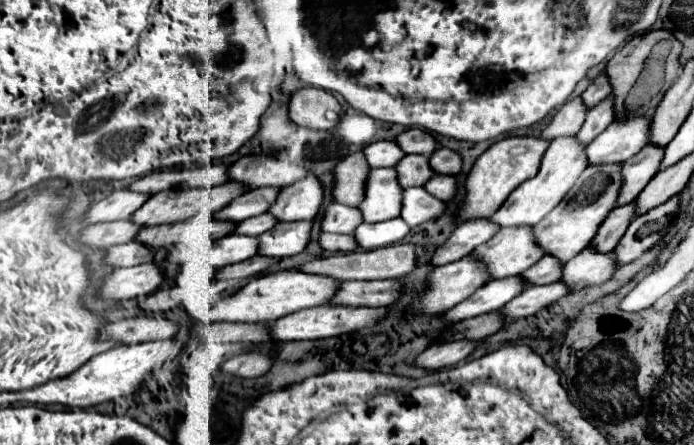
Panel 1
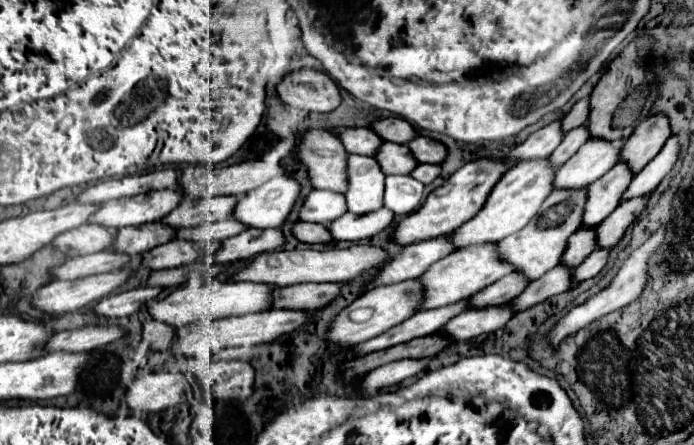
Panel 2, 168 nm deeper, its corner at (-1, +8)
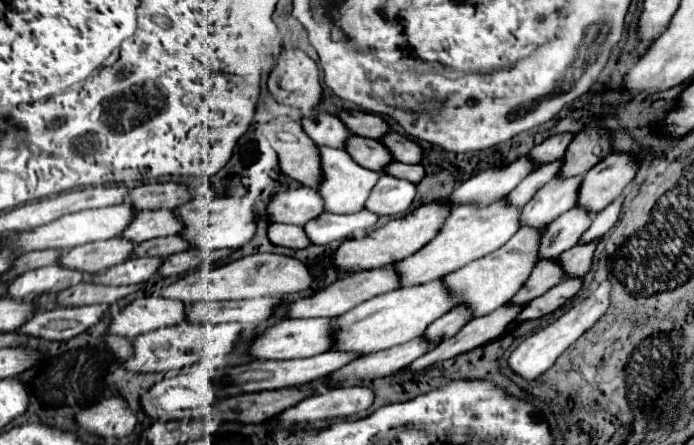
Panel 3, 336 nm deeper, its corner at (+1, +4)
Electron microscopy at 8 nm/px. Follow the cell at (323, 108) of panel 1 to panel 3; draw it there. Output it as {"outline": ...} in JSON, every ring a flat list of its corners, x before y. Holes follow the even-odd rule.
{"outline":[[288,50,268,78,268,90,274,100,302,112,312,112,322,100,320,70,312,58,300,50]]}

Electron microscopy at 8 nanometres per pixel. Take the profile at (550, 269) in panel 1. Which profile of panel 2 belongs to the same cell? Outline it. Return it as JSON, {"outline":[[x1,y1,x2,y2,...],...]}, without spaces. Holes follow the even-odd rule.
{"outline":[[508,274,496,284,476,292,472,298,468,298,470,308,486,308,486,306,500,306,510,302,510,298,516,298,524,288,528,286,526,278,518,278,518,274]]}

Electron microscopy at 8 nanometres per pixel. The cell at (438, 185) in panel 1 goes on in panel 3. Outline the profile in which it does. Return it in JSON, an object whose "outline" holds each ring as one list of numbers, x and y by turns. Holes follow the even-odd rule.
{"outline":[[392,162,390,166,386,166,386,170,384,170,386,174,392,174,392,176,396,176,396,178,404,178,404,180,410,180,412,184,418,184,424,176,426,176,426,172,424,172,424,166,420,166,420,164,402,164,402,162]]}

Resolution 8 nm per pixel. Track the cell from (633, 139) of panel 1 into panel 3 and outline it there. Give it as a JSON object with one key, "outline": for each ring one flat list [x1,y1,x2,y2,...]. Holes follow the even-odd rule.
{"outline":[[556,176,554,182,542,186,534,198,522,208,522,226,546,226,578,202,578,190,584,176,574,178,560,178]]}

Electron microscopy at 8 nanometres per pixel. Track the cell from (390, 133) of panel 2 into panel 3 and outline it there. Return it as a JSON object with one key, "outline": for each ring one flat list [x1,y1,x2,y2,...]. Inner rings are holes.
{"outline":[[340,112,340,120,346,124,346,128,358,136,372,138,372,140,382,140,390,132,390,126,386,120,378,114,368,114,368,112]]}

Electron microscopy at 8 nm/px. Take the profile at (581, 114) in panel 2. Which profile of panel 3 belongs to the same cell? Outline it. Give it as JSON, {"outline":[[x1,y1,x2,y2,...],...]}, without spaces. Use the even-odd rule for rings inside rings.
{"outline":[[570,132,554,134,554,136,546,138,544,142,540,142,538,146,534,146,528,156,534,160,536,166,538,166,538,164,544,164,544,162,558,160,558,158,562,158,562,154,566,152,566,148,568,148,568,144,572,142,572,138,574,138,574,134,570,134]]}

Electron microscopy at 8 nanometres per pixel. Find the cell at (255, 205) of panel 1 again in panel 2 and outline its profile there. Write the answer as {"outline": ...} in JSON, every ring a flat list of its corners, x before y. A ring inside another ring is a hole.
{"outline":[[217,196,199,200,182,198,180,206,176,206,160,222,164,222,164,226,172,226,174,230,178,230,178,228,192,228,204,224,208,218,211,221,226,220,232,214,236,202,238,202,237,196]]}

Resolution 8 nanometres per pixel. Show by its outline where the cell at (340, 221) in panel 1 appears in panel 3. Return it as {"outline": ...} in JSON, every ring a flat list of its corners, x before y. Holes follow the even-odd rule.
{"outline":[[306,186,298,190,280,192,268,204,270,220,282,224,304,226,306,222,310,222,310,218,318,218,322,212,324,212,322,196]]}

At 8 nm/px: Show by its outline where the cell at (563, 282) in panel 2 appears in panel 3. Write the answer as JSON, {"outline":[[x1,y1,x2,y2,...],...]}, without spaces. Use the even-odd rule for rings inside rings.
{"outline":[[508,302,506,306,500,306,498,310,490,312,488,316,474,318,456,336,442,340,434,350,430,350,428,354,424,354,418,360,414,360,408,368,412,372,416,372,416,370,422,370,422,368,438,362,438,360,446,360,446,358,458,356,462,352,474,350,474,348,494,340,496,336,500,336,510,326,512,318,516,318,522,312,522,308,524,306,514,306,514,304]]}

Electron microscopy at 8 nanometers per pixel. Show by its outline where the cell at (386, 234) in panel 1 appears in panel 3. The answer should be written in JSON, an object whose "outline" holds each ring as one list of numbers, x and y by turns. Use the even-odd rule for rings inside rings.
{"outline":[[360,210,358,214,330,214,324,212,318,218,310,220,304,230,310,238,312,244,332,244,332,242,340,242,346,238,352,238,354,230,368,230,378,222,378,216,372,214,370,210]]}

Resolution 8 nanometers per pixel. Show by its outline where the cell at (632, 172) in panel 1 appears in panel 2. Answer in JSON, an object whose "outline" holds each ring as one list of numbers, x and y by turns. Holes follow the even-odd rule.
{"outline":[[616,164,600,180,588,186,588,202,584,206,580,228,596,228,620,204,620,196,632,178,626,164]]}

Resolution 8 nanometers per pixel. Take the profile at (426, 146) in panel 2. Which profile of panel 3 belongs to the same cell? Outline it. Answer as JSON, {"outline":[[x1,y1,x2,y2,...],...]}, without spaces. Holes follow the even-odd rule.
{"outline":[[392,132,392,134,384,136,382,142,392,152,394,160,400,160,400,162,406,162,406,164,420,164,422,162,424,150,412,138,408,138,404,134,398,134,398,132]]}

